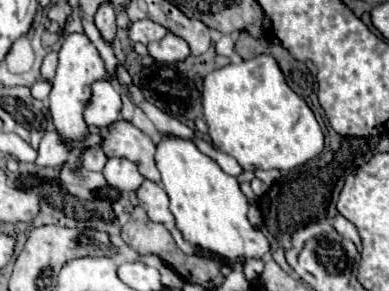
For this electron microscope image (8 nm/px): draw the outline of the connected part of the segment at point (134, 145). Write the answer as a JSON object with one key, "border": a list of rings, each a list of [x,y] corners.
{"border":[[[117,120],[109,126],[99,128],[101,148],[107,158],[127,158],[131,160],[139,172],[153,182],[159,182],[159,172],[155,166],[155,144],[131,122]]]}

